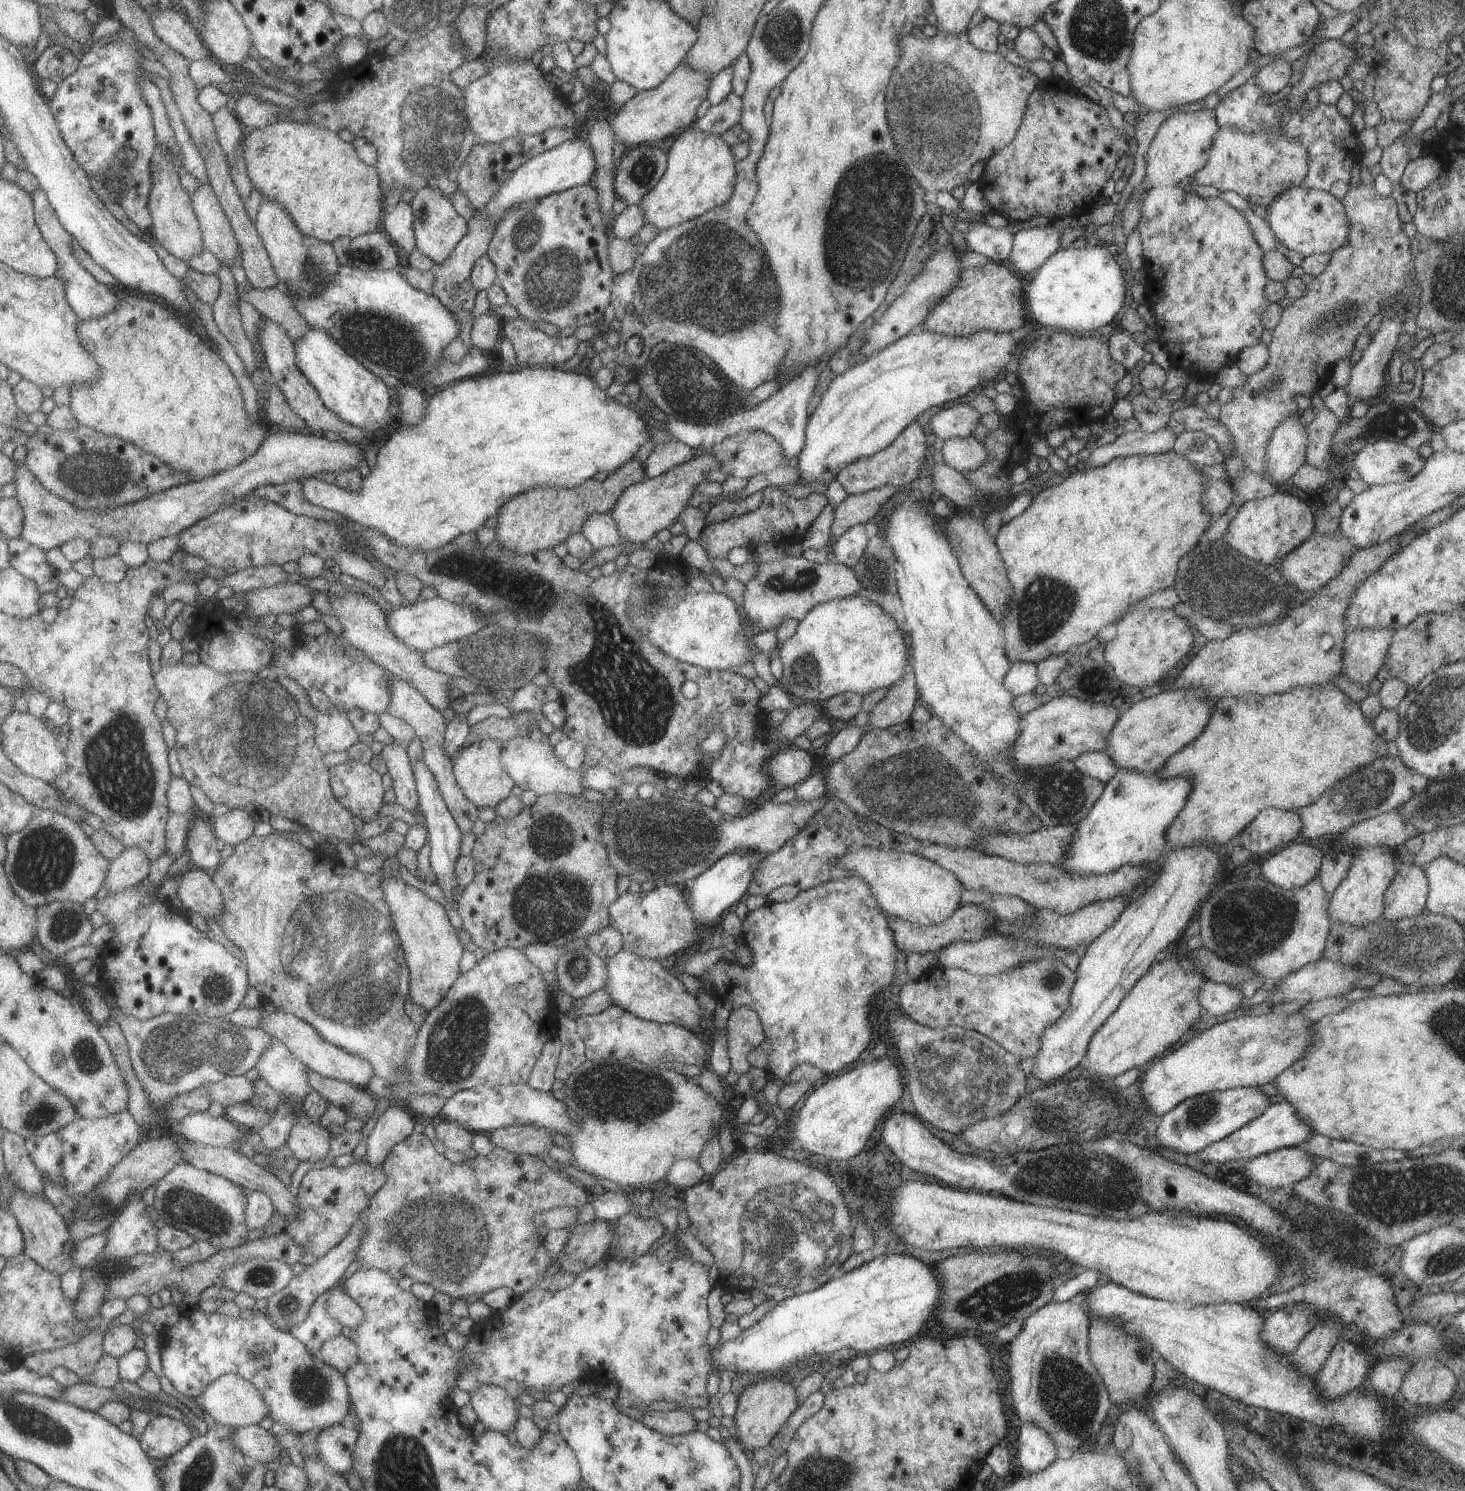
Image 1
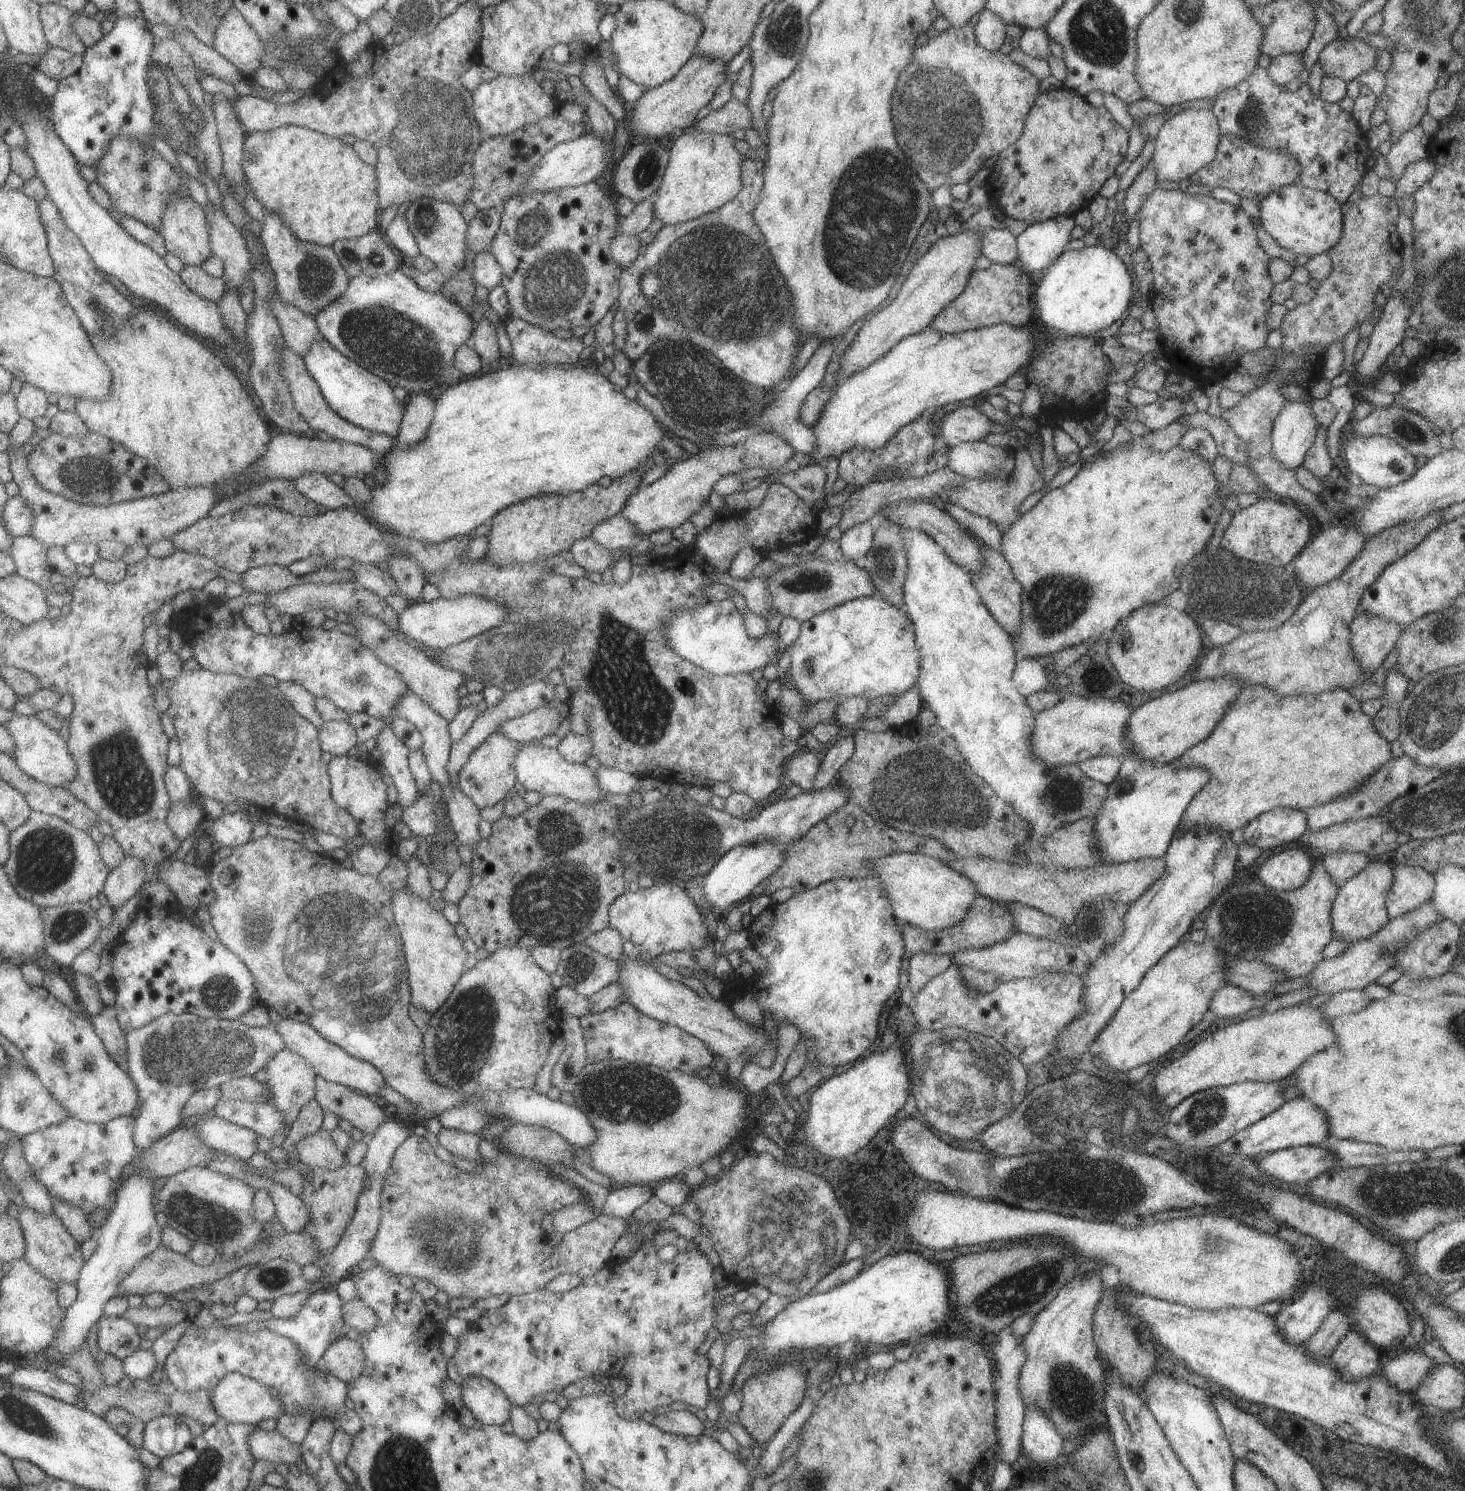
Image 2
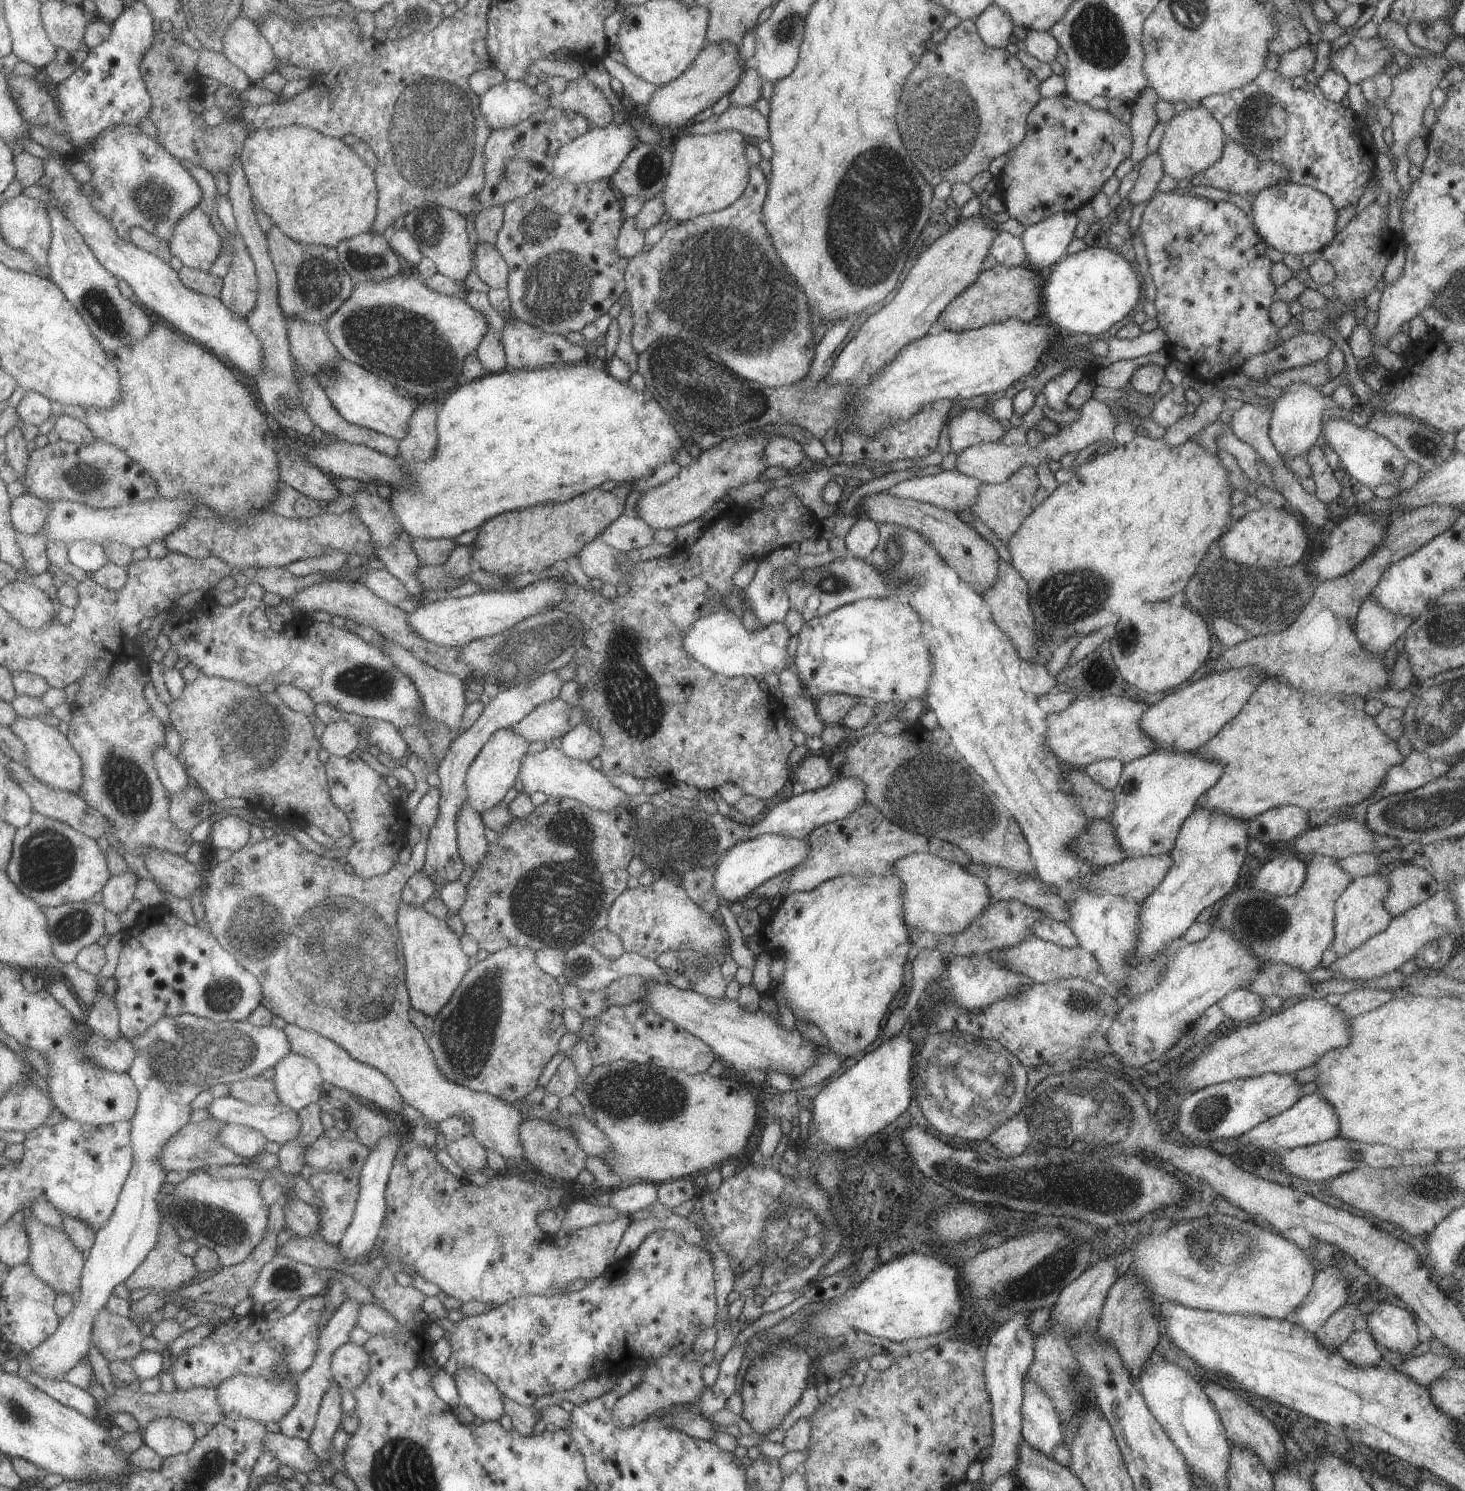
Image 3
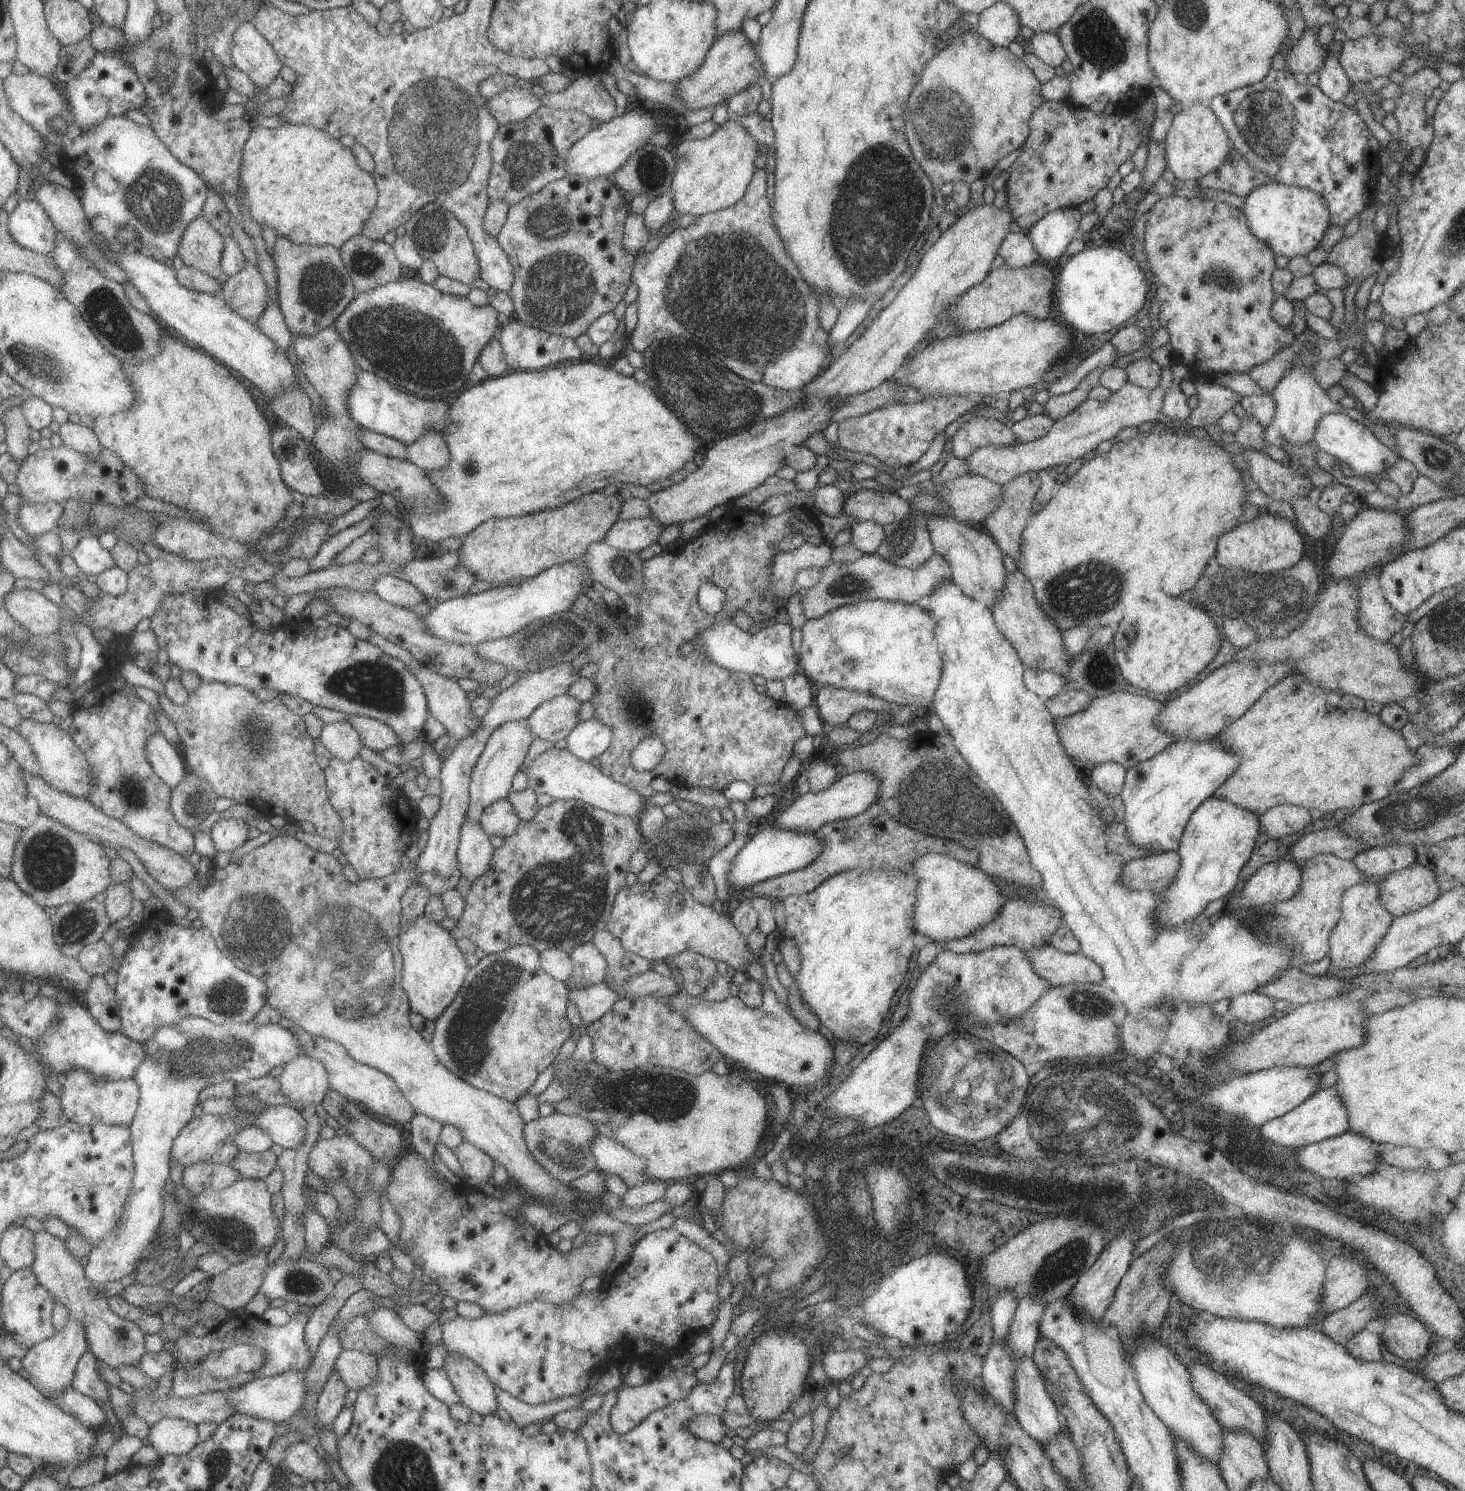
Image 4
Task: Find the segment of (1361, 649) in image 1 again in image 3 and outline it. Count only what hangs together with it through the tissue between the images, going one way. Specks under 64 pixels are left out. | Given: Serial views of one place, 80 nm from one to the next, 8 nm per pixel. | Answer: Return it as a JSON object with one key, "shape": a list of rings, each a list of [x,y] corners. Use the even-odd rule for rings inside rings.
{"shape":[[[1369,596],[1358,612],[1354,632],[1366,652],[1385,656],[1389,647],[1406,633],[1414,620],[1417,618],[1392,614],[1382,608],[1374,596]]]}

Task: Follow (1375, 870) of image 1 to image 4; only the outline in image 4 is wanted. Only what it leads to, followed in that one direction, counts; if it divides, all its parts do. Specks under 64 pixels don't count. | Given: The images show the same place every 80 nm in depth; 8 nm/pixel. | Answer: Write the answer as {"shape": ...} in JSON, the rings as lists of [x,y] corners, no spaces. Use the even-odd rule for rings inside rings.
{"shape":[[[1376,879],[1364,880],[1362,884],[1356,884],[1346,890],[1340,902],[1340,921],[1330,936],[1329,970],[1358,967],[1374,954],[1378,940],[1388,934],[1393,924],[1393,917],[1381,904],[1380,898],[1380,884]]]}

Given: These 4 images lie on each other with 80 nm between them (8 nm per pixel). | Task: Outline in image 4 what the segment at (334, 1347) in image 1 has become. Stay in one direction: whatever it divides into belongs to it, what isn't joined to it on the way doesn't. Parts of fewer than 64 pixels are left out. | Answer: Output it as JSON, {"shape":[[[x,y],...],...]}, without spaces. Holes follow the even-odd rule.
{"shape":[[[343,1348],[343,1352],[336,1358],[333,1371],[340,1376],[340,1380],[346,1384],[348,1389],[360,1391],[360,1388],[370,1386],[370,1382],[374,1384],[376,1381],[377,1365],[374,1355]]]}

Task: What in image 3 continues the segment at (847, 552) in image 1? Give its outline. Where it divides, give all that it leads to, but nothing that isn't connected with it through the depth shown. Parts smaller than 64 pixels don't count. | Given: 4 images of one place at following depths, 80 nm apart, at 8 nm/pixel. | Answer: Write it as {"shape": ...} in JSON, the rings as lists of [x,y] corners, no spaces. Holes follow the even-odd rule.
{"shape":[[[858,519],[848,530],[845,540],[851,556],[868,560],[872,550],[878,546],[878,523],[871,519]]]}

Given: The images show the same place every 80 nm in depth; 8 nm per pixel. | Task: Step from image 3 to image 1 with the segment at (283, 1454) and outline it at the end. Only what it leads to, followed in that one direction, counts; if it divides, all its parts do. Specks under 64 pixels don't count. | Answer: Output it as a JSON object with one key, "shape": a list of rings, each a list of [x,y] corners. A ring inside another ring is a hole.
{"shape":[[[260,1425],[239,1426],[233,1428],[234,1444],[245,1455],[263,1463],[279,1460],[280,1454],[286,1452],[276,1440],[276,1437]]]}

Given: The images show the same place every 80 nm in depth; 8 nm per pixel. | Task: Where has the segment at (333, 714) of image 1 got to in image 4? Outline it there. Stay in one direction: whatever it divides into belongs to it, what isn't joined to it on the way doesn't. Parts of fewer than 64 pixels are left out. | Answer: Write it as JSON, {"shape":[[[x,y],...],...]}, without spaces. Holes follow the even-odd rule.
{"shape":[[[347,721],[324,725],[319,743],[343,762],[350,762],[359,756],[363,747],[358,732]]]}

